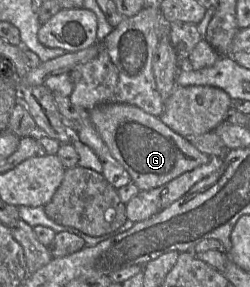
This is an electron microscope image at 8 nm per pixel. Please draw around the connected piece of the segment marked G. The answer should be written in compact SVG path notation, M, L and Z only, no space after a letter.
M126 103L102 104L88 110L91 121L107 145L113 158L129 173L132 182L140 191L162 186L181 174L208 163L210 156L200 152L191 142L165 125L159 117L141 108Z

